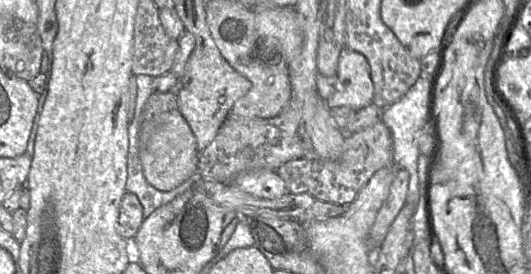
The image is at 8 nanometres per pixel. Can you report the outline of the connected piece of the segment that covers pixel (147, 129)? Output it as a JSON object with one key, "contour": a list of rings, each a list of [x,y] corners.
{"contour":[[[176,109],[145,120],[139,132],[139,157],[147,182],[160,191],[171,191],[190,178],[198,177],[196,138]]]}

